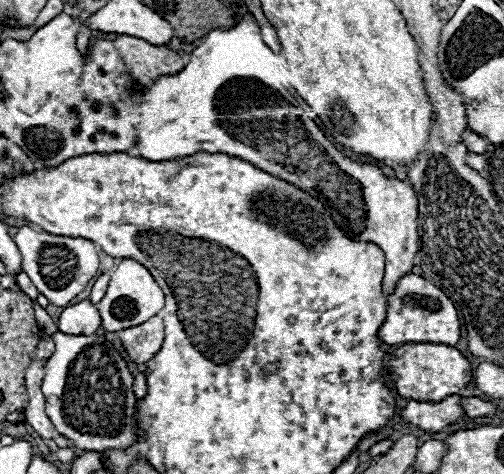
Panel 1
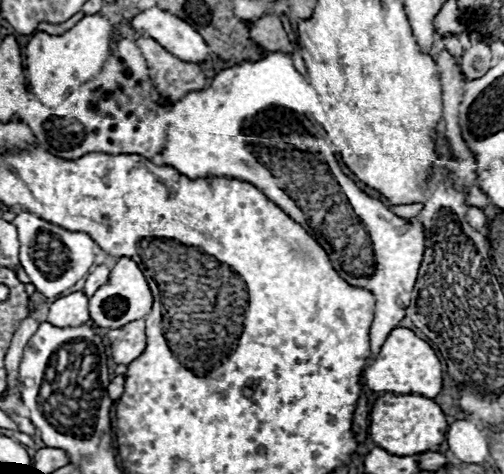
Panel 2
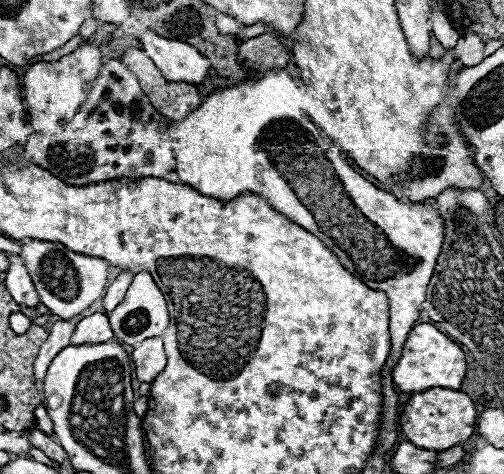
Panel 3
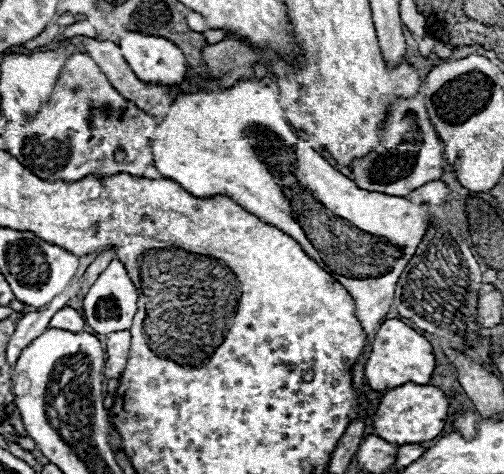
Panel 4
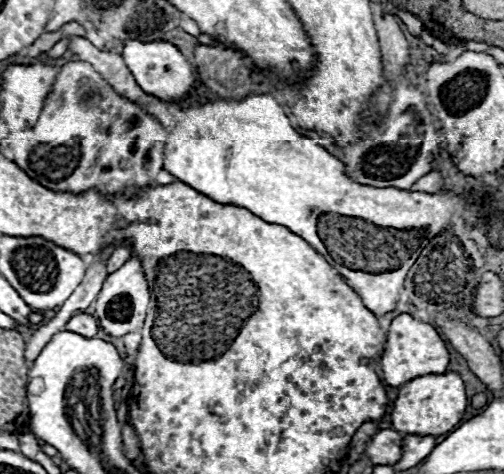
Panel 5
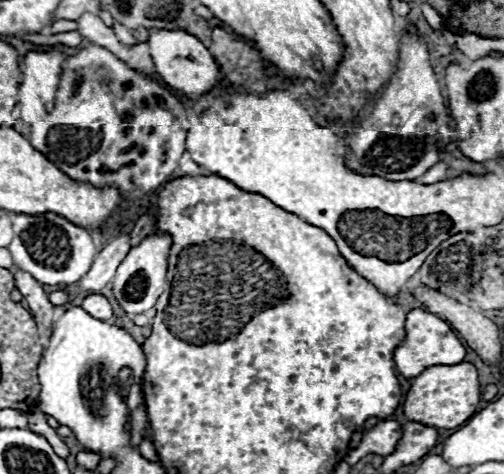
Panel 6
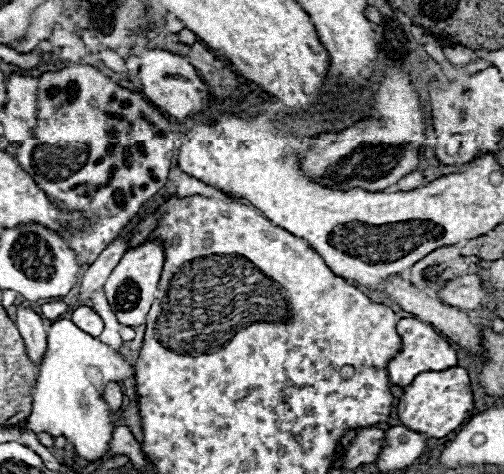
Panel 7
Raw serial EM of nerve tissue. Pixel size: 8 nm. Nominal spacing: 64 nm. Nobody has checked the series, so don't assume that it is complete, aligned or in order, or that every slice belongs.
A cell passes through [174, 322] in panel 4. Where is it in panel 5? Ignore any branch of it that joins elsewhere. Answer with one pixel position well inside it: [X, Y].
[246, 438]

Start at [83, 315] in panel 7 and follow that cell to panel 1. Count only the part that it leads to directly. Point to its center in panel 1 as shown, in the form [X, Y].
[82, 320]

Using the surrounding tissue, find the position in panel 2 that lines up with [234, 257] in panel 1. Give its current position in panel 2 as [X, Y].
[228, 277]

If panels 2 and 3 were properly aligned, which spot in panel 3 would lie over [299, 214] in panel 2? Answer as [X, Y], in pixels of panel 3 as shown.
[307, 218]

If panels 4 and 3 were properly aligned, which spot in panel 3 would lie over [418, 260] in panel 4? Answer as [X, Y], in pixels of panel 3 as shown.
[449, 264]

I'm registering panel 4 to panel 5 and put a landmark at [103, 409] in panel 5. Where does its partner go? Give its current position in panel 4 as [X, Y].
[89, 403]

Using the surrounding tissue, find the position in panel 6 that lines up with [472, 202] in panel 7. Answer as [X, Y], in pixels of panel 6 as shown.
[487, 196]

